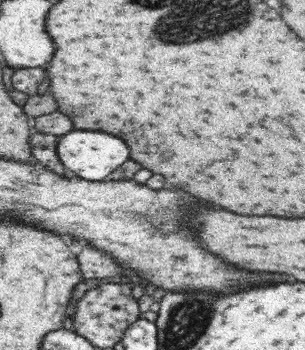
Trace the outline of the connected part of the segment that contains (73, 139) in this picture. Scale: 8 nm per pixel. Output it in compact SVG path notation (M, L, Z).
M72 129L59 136L56 152L60 162L68 170L72 170L78 178L84 178L84 180L104 180L108 174L112 174L130 158L128 146L120 138L100 134L100 132L88 132L88 130Z

